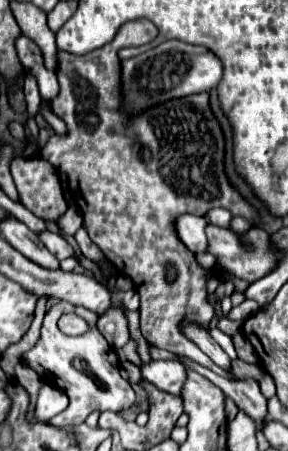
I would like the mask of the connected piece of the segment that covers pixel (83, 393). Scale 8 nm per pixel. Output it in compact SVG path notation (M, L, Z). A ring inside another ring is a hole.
M60 301L52 309L46 311L38 343L22 355L22 363L28 365L30 369L34 369L44 379L44 383L60 387L70 397L70 405L60 415L52 417L48 421L50 425L82 425L86 421L86 417L94 411L118 413L118 411L130 409L134 405L134 389L126 379L122 379L118 355L96 329L96 321L98 321L96 313L92 313L84 307L78 307L78 305L72 305L72 303ZM66 313L80 315L90 325L90 331L84 335L78 335L78 337L64 335L58 329L58 319Z

